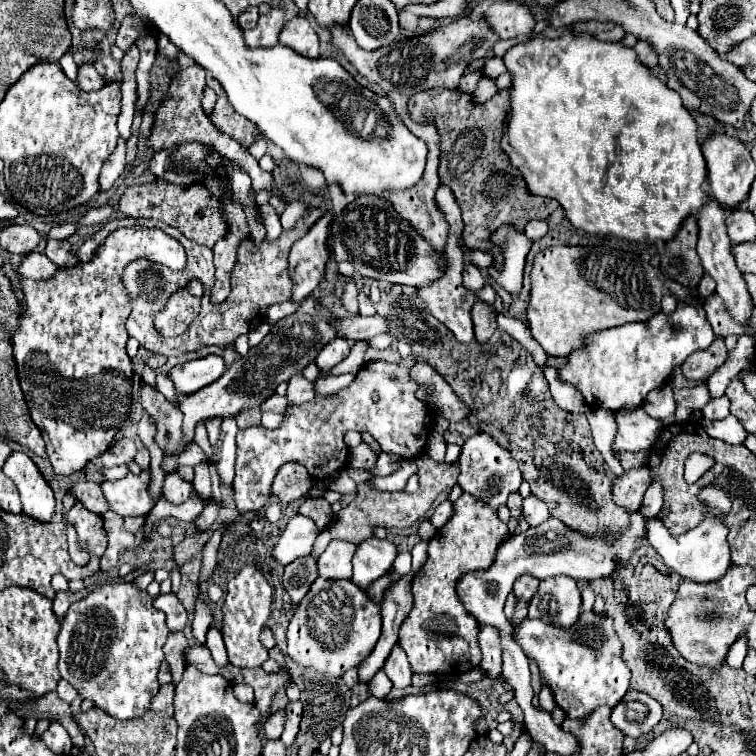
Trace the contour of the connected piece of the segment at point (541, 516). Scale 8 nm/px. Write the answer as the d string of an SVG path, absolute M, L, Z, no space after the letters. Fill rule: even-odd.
M529 496L527 500L523 500L523 516L529 526L539 526L549 518L549 508L539 498Z

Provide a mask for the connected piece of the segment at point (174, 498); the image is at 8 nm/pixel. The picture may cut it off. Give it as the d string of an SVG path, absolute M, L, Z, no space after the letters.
M171 472L171 474L167 474L165 484L163 484L163 496L171 504L183 504L191 496L195 496L195 486L191 482L183 480L177 472Z

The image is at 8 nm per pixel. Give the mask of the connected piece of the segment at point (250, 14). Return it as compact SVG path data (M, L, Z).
M251 6L251 8L247 8L247 10L237 18L237 24L239 24L241 30L251 30L251 28L255 28L257 20L259 20L259 10L257 10L255 6Z

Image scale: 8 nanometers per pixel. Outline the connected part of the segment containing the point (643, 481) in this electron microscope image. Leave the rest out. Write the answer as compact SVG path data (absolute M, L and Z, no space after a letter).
M647 466L625 472L621 478L615 480L615 488L613 488L615 502L623 504L623 508L629 508L631 512L639 510L643 494L649 488L649 484L651 484L651 476L647 472Z

